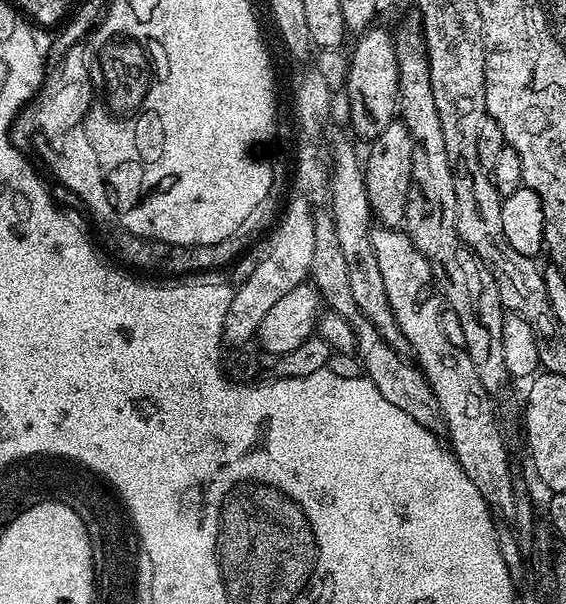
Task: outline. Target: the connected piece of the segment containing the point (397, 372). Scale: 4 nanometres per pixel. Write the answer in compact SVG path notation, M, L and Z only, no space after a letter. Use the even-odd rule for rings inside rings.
M317 211L313 215L313 226L315 227L315 255L311 259L311 269L309 277L314 289L321 295L321 300L332 312L343 315L347 323L355 331L355 343L357 352L355 356L361 361L364 376L368 377L370 383L387 399L387 403L392 403L394 407L399 407L399 411L404 411L419 423L419 427L427 427L427 431L438 435L445 433L445 420L439 411L439 399L431 391L427 379L422 375L416 364L404 361L406 358L402 354L396 353L389 344L375 331L375 327L359 311L359 306L355 304L355 299L351 292L351 282L347 276L347 262L343 259L343 250L339 248L339 235L335 235L333 218L328 212Z

